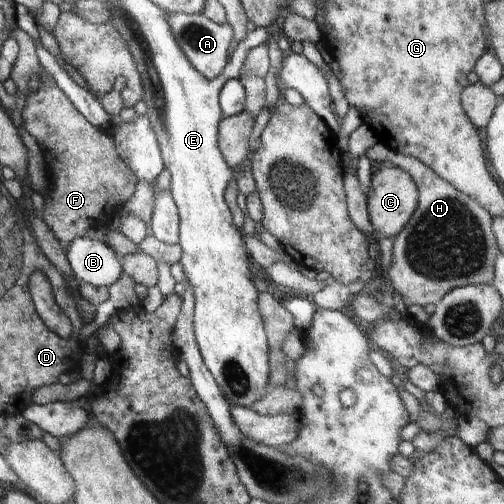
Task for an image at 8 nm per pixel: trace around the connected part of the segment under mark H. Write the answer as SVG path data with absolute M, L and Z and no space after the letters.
M374 144L364 154L368 154L375 166L395 165L404 169L410 173L419 190L416 210L407 226L393 239L393 257L386 274L392 292L400 294L405 306L437 305L453 288L492 285L499 246L491 229L491 214L413 156L400 154L382 144Z

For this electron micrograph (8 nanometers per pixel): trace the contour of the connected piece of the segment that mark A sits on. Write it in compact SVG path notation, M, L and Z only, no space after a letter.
M174 13L168 16L168 22L171 24L171 31L180 45L181 51L184 51L198 72L201 72L207 79L221 78L227 74L226 68L231 53L228 46L234 39L233 28L227 20L223 23L215 23L202 13Z

